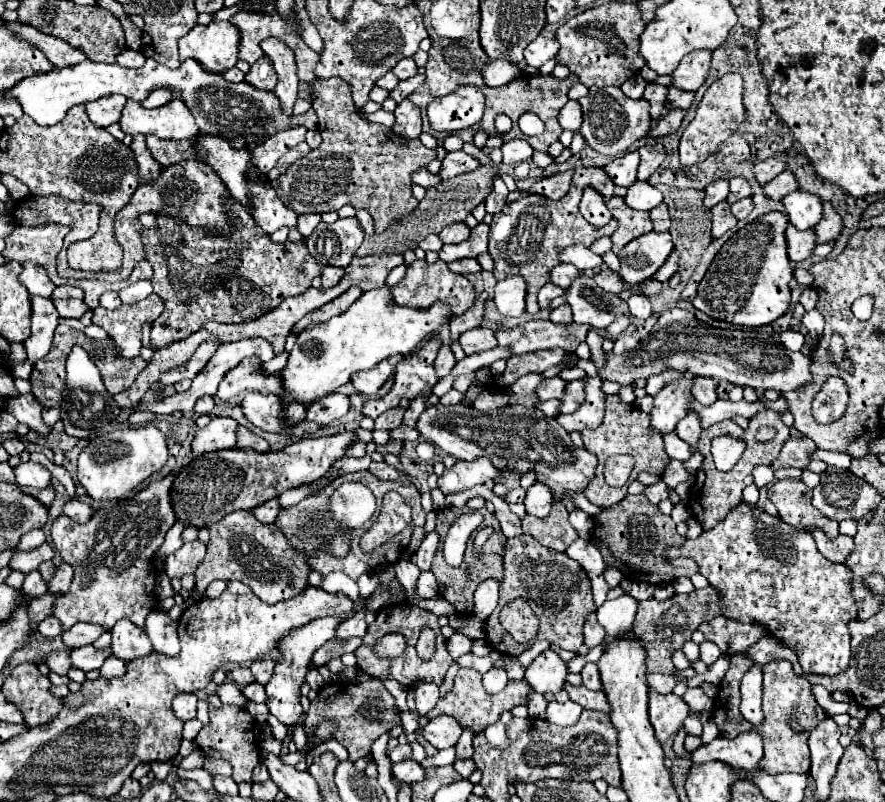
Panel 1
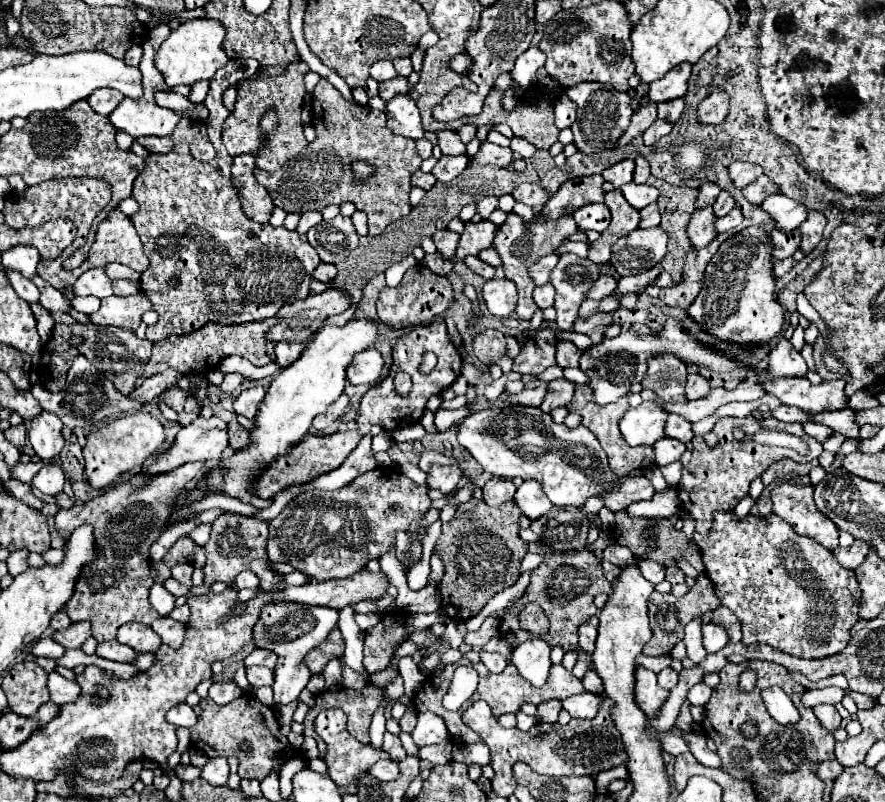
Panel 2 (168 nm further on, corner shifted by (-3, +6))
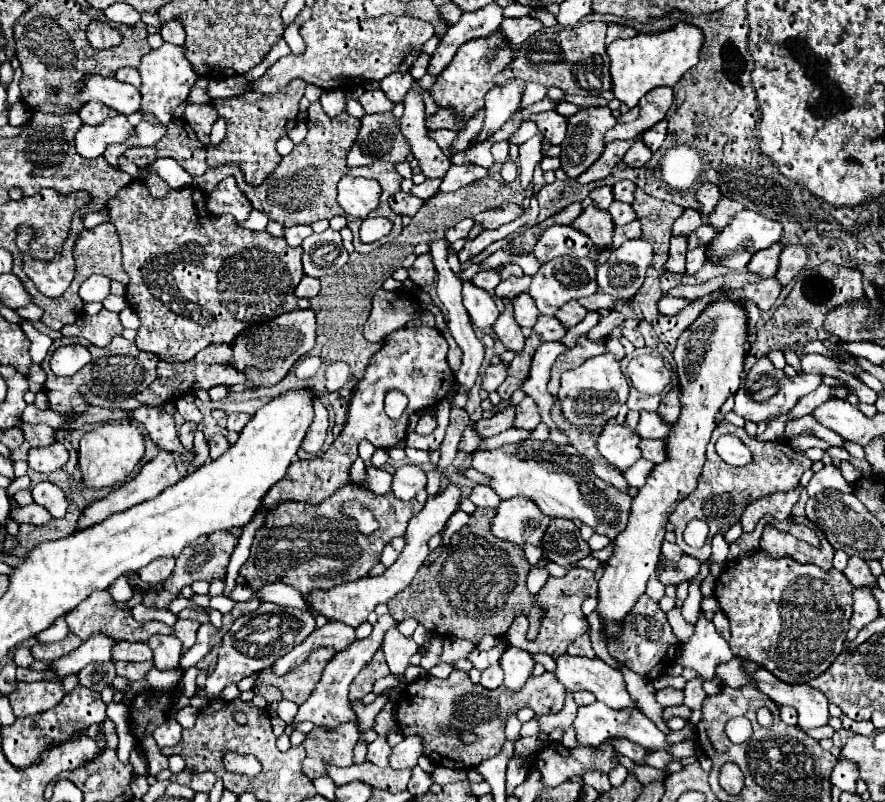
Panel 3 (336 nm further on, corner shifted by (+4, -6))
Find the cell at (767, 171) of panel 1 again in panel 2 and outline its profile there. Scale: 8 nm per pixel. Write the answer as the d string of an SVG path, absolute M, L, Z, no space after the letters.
M743 161L731 163L731 165L727 167L727 171L729 171L729 179L733 181L735 189L743 189L745 185L753 183L753 181L763 173L761 167L749 165L749 163L743 163Z

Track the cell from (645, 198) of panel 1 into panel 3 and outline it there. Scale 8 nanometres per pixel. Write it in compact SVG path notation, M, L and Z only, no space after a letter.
M614 201L608 211L612 213L612 219L616 221L616 225L624 225L624 223L630 223L636 219L636 211L630 203L622 203L622 201Z

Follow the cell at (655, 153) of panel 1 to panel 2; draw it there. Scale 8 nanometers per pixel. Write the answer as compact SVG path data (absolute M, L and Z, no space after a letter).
M635 157L635 171L633 171L633 181L635 183L645 183L649 179L649 163L645 161L645 157Z

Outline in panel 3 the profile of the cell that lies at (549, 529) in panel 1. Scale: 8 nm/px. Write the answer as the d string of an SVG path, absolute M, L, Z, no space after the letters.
M552 519L544 531L540 547L550 561L562 567L572 567L576 561L590 555L588 543L580 537L580 529L566 519Z

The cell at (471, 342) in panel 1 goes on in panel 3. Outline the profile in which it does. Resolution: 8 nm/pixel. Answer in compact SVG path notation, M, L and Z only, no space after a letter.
M498 363L498 365L488 365L486 371L482 373L482 389L486 391L496 391L496 387L504 381L506 377L506 365Z

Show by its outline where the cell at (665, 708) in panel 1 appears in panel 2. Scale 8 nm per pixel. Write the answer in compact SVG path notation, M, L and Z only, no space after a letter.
M639 667L635 671L635 701L639 709L643 709L643 713L647 715L655 715L655 711L659 711L665 699L667 691L657 685L657 675L649 669Z

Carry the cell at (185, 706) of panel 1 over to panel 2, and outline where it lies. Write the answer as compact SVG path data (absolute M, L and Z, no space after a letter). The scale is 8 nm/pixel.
M181 703L181 705L175 705L173 709L169 709L167 723L175 725L175 727L193 727L197 723L197 715L187 703Z

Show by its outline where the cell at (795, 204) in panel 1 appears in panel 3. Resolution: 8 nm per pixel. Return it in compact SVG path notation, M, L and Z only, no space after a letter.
M744 209L744 211L736 213L734 221L728 227L724 227L722 231L718 231L718 235L710 241L708 259L722 259L720 261L722 265L728 265L730 269L740 269L752 259L754 253L778 243L782 235L784 235L784 229L782 229L780 221L772 221L762 213Z

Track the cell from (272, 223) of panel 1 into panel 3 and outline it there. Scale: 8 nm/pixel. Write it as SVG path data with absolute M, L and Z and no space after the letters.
M226 177L212 193L208 193L208 209L212 209L212 215L230 213L238 223L244 223L254 211L248 197L238 189L234 177Z

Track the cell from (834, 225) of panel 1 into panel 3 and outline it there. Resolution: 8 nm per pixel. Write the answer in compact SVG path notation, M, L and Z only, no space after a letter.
M804 245L784 247L784 253L780 255L780 269L776 273L778 281L782 285L788 285L806 263L808 263L808 249Z

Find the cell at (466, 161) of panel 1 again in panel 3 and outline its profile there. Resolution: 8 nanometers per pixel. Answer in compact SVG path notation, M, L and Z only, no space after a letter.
M426 179L424 183L414 185L410 193L414 193L416 197L422 197L422 199L426 201L426 199L430 199L432 195L438 193L438 189L440 189L440 181L442 181L442 179Z

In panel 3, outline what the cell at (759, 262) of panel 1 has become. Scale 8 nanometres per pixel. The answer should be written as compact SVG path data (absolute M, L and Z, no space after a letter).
M724 289L716 291L716 301L710 303L698 315L698 319L688 329L684 329L684 333L676 341L674 359L676 359L676 365L678 365L678 381L680 381L680 391L682 391L680 401L684 405L684 415L680 415L680 419L676 421L676 429L666 437L666 441L668 441L668 461L664 461L664 463L656 465L656 469L652 469L652 473L648 475L646 485L634 497L628 525L620 533L620 537L616 537L614 555L606 561L606 571L604 571L602 579L598 581L600 589L598 589L598 607L596 607L596 611L600 615L602 633L604 633L604 637L608 641L610 639L620 639L624 617L632 611L636 601L644 595L646 581L654 575L656 563L660 559L660 547L662 547L662 541L664 541L664 533L666 533L664 527L668 523L668 515L676 509L676 505L682 499L686 499L696 489L696 479L698 479L700 469L702 469L702 465L706 461L706 445L710 441L710 433L716 427L718 411L720 411L722 403L728 399L728 395L732 395L740 387L740 377L744 373L744 363L746 363L746 357L748 357L748 351L744 347L746 343L748 343L748 315L746 315L746 309L744 309L744 305L740 301L732 299Z

